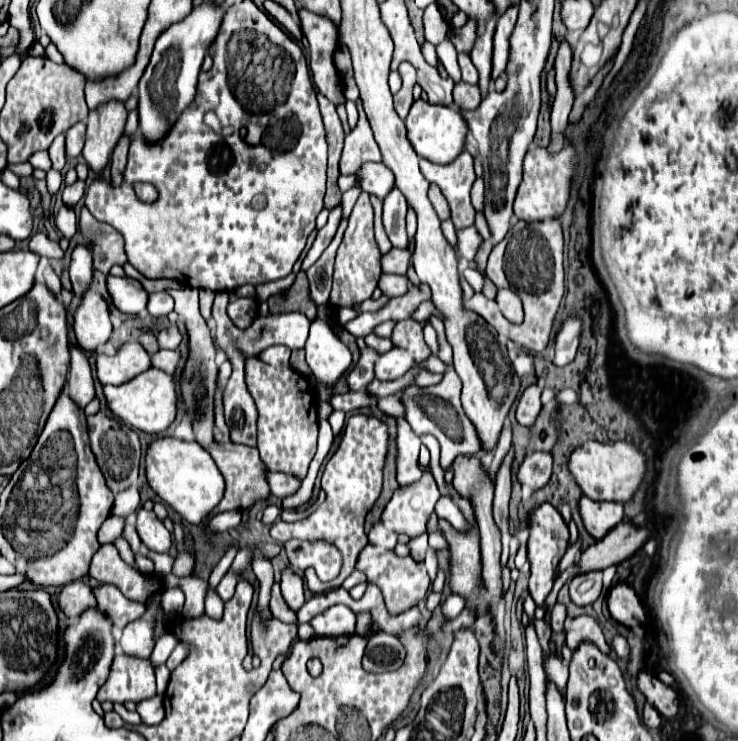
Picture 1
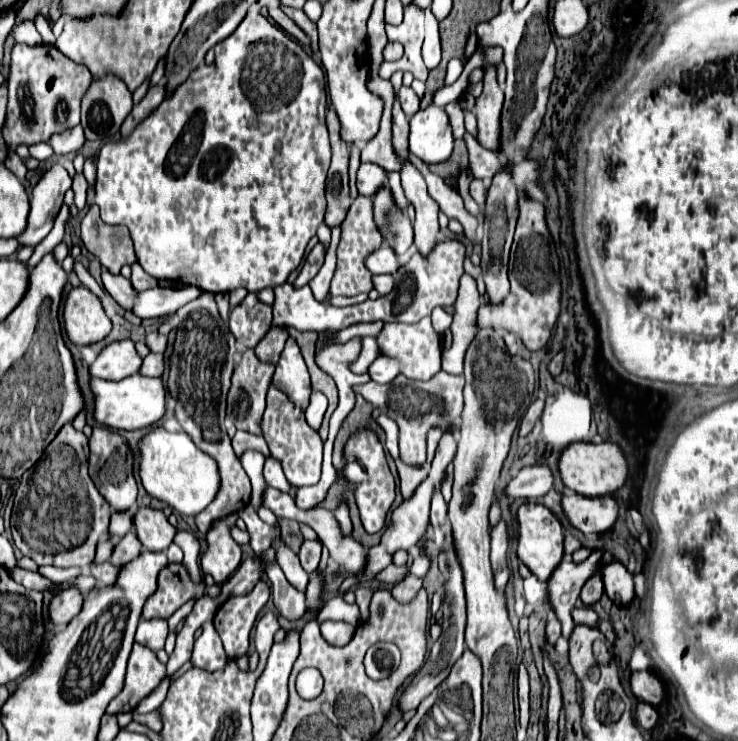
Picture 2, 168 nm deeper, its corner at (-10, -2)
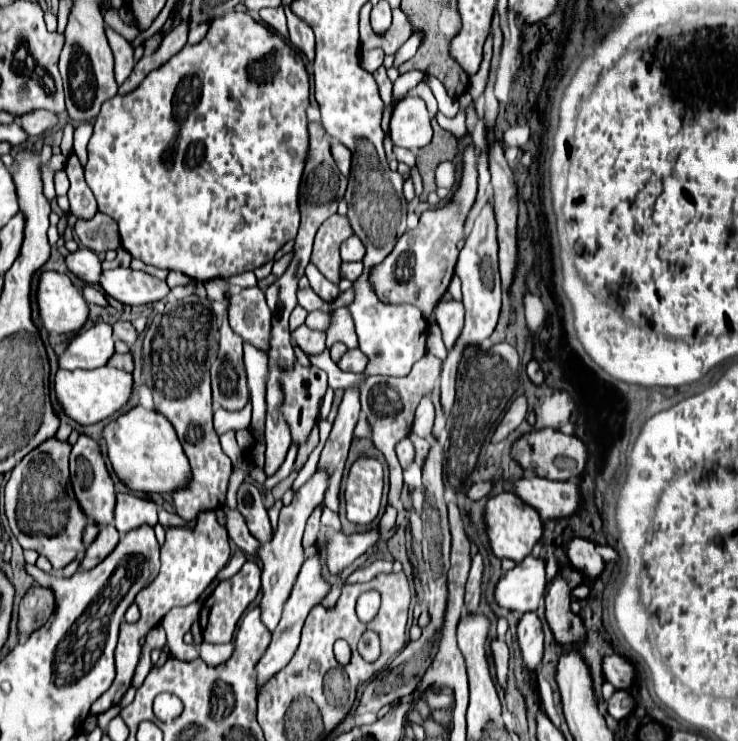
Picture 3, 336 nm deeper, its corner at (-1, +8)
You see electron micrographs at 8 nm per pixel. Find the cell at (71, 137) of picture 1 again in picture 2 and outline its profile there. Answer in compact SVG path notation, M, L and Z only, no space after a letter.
M74 127L74 129L68 129L68 131L62 131L62 133L56 133L50 137L48 145L54 149L56 155L74 155L80 151L80 147L84 145L84 131L82 127Z

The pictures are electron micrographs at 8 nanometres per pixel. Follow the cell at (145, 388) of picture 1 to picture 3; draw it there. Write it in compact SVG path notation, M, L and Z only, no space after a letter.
M99 367L99 369L75 369L75 371L65 371L59 369L55 375L55 393L59 403L63 405L63 411L67 417L81 425L91 425L99 423L119 409L123 409L131 395L133 395L133 375L115 367Z

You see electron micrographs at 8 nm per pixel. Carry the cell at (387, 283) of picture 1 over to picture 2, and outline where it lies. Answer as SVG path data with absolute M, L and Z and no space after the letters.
M372 275L372 283L380 295L386 295L386 291L392 291L394 277L392 275Z

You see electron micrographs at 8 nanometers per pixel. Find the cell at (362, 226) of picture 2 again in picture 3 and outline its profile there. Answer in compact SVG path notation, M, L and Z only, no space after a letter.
M335 213L331 219L327 219L315 237L313 255L311 261L317 265L317 269L335 285L341 281L341 257L339 257L339 245L347 241L347 237L353 235L351 223L347 221L347 215Z

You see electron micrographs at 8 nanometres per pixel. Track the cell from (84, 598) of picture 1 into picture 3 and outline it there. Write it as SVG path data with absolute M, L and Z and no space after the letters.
M31 587L19 605L19 633L29 635L43 627L55 609L53 589Z

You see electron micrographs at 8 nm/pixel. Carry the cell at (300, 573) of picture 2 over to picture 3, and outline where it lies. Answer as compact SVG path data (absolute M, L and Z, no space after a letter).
M243 483L237 491L237 509L243 513L249 531L255 539L259 539L261 543L271 541L273 537L273 527L267 515L267 509L263 505L263 497L259 493L257 487Z

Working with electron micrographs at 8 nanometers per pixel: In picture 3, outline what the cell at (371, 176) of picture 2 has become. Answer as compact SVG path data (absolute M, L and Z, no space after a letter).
M335 143L331 147L331 153L333 153L333 159L335 159L339 171L345 177L349 177L349 173L351 173L351 153L347 153L347 149L343 149L343 145L335 145Z

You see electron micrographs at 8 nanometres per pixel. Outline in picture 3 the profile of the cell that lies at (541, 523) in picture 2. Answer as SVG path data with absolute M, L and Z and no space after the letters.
M499 493L487 501L485 509L485 521L487 521L487 533L489 533L489 543L491 549L497 557L507 557L513 559L515 563L523 561L527 555L531 555L533 547L539 543L543 535L543 523L539 513L531 509L525 501L519 501L515 493Z

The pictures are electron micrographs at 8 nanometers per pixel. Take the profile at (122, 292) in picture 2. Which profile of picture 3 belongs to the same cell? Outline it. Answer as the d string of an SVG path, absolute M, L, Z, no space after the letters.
M79 249L75 253L69 253L65 257L69 271L73 271L81 281L97 285L99 283L99 273L103 273L101 259L89 251L89 249Z

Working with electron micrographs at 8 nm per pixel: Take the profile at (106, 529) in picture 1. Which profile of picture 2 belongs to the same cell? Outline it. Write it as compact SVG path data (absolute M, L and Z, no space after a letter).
M110 537L102 539L102 541L98 543L94 563L104 563L104 561L108 561L108 559L110 559L110 555L112 555L112 547L114 547L114 539L110 539Z

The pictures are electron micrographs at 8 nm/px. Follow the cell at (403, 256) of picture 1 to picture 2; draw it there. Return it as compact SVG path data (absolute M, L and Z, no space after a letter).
M378 247L376 251L372 251L364 265L368 267L368 271L372 273L396 273L398 271L398 263L396 263L396 255L390 247Z

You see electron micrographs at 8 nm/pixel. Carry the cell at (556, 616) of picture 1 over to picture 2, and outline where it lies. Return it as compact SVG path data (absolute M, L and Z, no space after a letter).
M550 613L548 615L548 623L546 623L546 641L550 645L554 645L558 637L560 637L560 621Z

